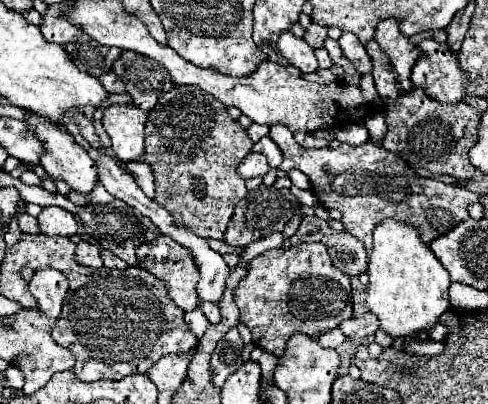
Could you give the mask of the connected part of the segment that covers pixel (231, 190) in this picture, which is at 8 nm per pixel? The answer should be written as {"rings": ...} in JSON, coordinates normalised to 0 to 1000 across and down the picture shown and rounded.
{"rings":[[[355,213],[338,228],[297,307],[297,381],[289,401],[305,401],[318,431],[318,500],[338,510],[363,559],[387,564],[412,589],[457,594],[465,550],[477,535],[486,500],[506,480],[502,446],[486,431],[490,401],[514,376],[518,347],[506,322],[465,282],[465,267],[445,243],[404,223],[400,213]]]}

